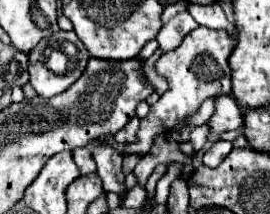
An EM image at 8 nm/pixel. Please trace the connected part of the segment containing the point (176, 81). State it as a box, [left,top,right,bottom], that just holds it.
[125,27,235,157]

